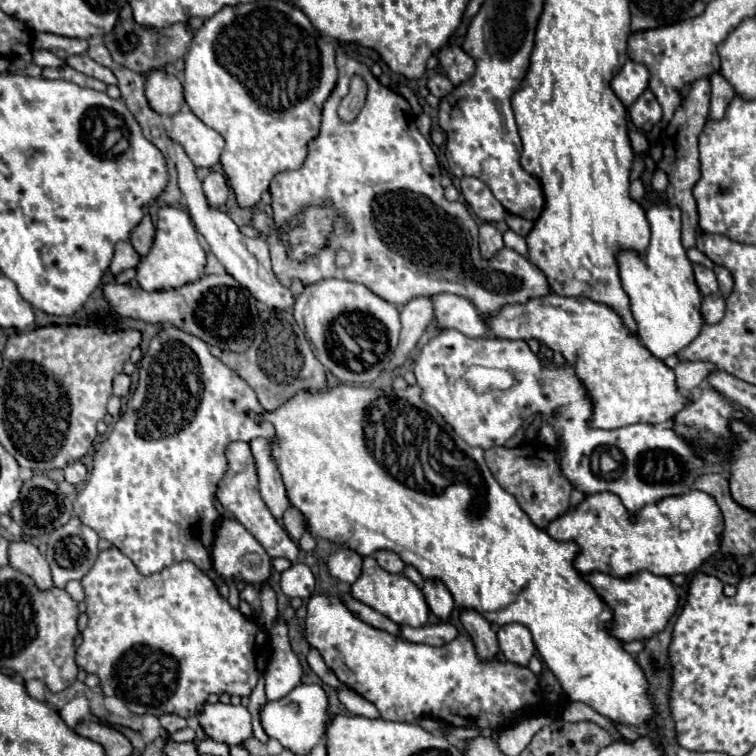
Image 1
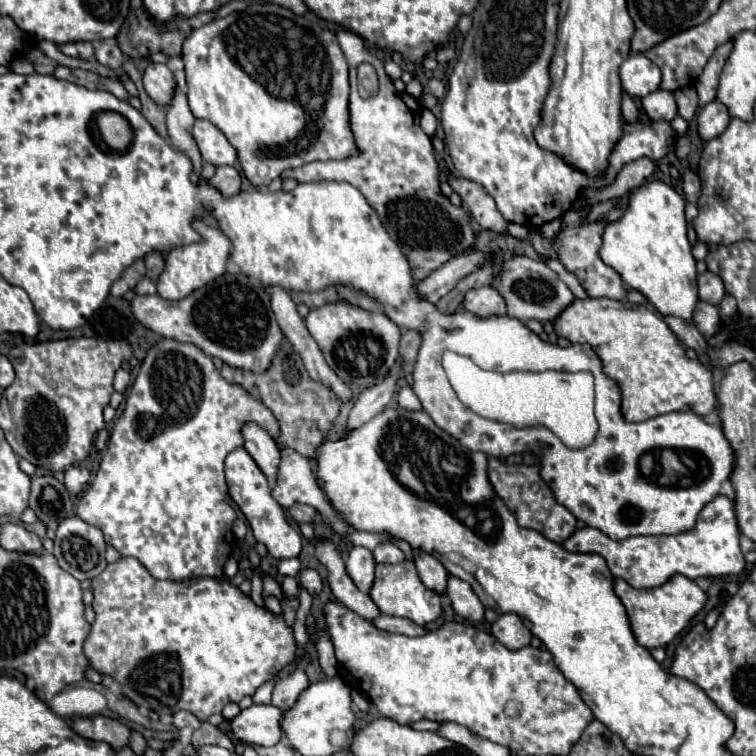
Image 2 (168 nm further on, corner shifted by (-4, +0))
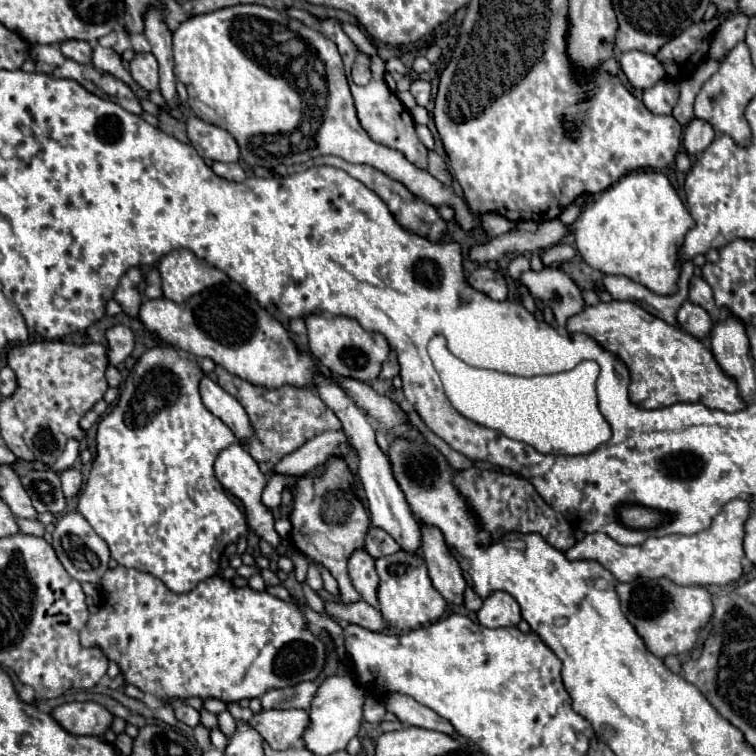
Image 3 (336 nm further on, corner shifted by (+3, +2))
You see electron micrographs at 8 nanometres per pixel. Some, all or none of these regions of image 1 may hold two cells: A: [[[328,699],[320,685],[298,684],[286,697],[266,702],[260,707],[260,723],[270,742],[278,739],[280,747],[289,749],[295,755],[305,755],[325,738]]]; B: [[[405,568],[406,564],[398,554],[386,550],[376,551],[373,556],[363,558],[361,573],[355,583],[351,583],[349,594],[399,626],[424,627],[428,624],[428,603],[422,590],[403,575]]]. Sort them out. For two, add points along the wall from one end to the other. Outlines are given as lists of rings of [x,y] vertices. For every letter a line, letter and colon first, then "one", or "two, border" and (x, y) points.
A: one
B: two, border (373, 555), (373, 558), (385, 570), (402, 575)

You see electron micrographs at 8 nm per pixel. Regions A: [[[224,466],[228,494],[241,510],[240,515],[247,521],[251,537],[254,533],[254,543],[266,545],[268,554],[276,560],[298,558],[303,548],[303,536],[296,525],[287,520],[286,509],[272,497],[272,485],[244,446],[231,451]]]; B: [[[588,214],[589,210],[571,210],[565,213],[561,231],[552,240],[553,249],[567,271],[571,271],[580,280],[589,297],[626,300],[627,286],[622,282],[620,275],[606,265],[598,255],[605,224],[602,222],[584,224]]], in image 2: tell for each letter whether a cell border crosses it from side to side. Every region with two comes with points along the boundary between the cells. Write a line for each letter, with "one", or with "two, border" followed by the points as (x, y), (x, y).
A: one
B: one

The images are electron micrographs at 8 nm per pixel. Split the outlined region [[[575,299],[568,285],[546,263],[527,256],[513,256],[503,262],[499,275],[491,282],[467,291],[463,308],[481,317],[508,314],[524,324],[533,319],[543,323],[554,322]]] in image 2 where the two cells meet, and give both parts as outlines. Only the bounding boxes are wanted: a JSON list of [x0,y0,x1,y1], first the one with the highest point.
[[491,256,576,324],[463,282,507,317]]

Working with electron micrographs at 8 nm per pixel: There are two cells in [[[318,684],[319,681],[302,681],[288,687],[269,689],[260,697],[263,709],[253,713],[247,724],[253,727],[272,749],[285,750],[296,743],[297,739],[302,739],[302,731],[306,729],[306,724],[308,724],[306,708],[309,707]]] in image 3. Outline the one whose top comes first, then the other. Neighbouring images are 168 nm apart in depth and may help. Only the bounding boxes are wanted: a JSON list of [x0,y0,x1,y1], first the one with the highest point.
[[260,681,319,710],[247,709,308,750]]

